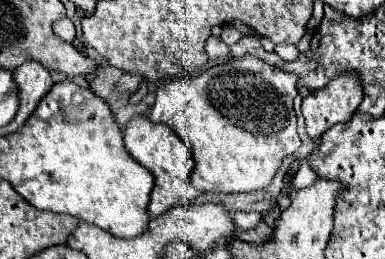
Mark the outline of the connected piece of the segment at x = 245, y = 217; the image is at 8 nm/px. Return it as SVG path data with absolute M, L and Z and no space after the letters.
M232 213L232 219L242 229L254 229L262 221L262 215L260 213Z

